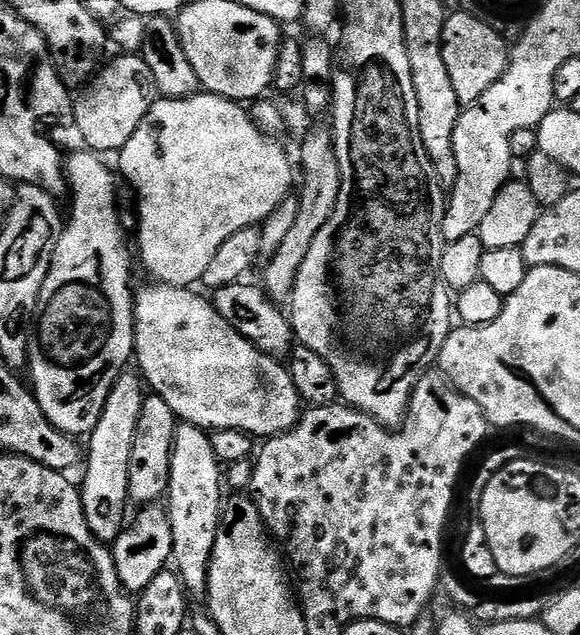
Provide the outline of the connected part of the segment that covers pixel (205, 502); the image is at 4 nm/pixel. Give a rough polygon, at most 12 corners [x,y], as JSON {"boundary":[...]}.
{"boundary":[[177,423],[166,511],[171,563],[208,595],[222,511],[211,435]]}

